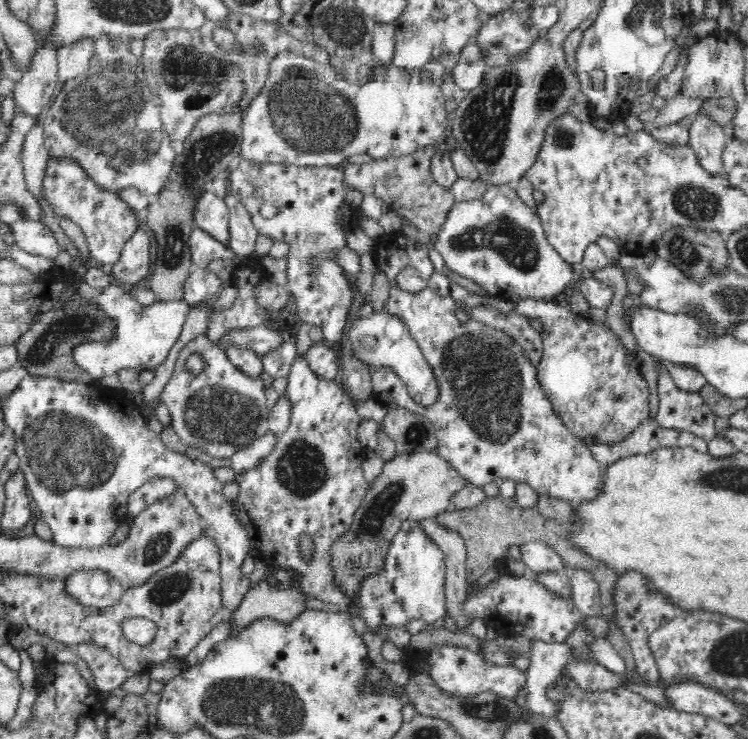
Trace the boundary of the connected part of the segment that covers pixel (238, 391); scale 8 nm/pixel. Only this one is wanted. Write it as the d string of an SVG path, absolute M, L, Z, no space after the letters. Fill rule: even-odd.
M208 326L207 332L200 332L194 340L186 344L186 347L178 354L174 364L172 378L166 384L160 399L166 404L171 413L171 427L182 443L192 448L200 448L203 457L210 458L232 458L235 453L249 448L258 438L261 438L269 431L269 410L266 407L266 386L260 376L251 376L249 372L243 372L241 368L235 366L231 360L221 353L212 353L212 344L209 340ZM192 352L209 352L208 371L201 376L193 376L184 369L186 357Z

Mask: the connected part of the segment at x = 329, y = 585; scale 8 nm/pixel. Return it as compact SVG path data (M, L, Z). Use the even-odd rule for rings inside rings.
M298 352L294 356L287 377L287 393L292 401L290 426L279 436L271 456L262 460L256 468L235 474L238 494L230 500L229 511L246 531L249 552L256 552L258 560L266 566L283 570L290 578L294 593L348 609L352 598L343 593L339 583L341 577L334 567L334 544L350 532L356 512L370 488L362 473L364 458L359 457L364 448L357 434L361 416L351 395L333 378L326 379L314 372L306 356L306 352ZM300 533L310 534L316 543L316 558L308 564L295 556L295 538Z

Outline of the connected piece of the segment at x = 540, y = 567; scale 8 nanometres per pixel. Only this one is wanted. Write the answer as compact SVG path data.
M535 540L520 546L522 560L529 573L536 571L567 571L562 555L552 545Z

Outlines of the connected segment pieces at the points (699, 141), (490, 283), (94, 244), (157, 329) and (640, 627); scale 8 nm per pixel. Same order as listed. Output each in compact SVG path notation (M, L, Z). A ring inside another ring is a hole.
M696 114L686 142L696 153L700 165L712 174L721 172L721 152L727 145L722 127Z
M492 183L486 184L485 190L478 197L473 199L468 199L466 201L457 202L457 205L454 206L448 222L444 224L444 230L442 234L437 239L434 239L432 245L434 248L440 251L440 254L443 256L445 265L448 266L456 274L468 278L468 280L474 280L480 290L484 290L484 294L487 294L488 297L493 299L508 299L516 295L520 299L544 299L545 301L550 301L554 295L562 294L564 289L572 282L574 278L574 271L572 266L567 262L564 262L563 258L560 258L555 250L552 248L552 245L547 240L547 236L542 226L541 219L538 216L534 216L534 213L526 206L526 203L518 195L518 189L516 189L517 183L502 183L501 185Z
M50 160L44 178L46 199L54 205L60 216L78 224L86 236L89 254L95 265L107 268L118 260L122 245L138 228L134 214L122 204L118 194L108 192L91 184L83 170L67 160Z
M117 283L109 285L104 290L96 291L88 284L78 286L78 291L83 298L95 300L111 316L118 318L119 338L110 345L83 345L76 352L76 361L94 380L98 383L106 376L112 376L118 372L122 366L134 366L139 372L142 370L154 370L158 364L162 364L168 357L170 350L178 340L182 326L186 320L188 312L187 304L182 300L180 302L162 303L140 308L136 301L132 301L130 296L124 293L124 286Z
M622 569L617 573L616 582L612 588L611 606L613 606L613 614L608 620L608 622L612 621L632 647L636 667L634 673L650 684L658 684L659 678L654 659L651 657L649 648L647 648L648 637L662 623L672 620L678 614L679 607L670 595L654 589L654 584L653 578L646 573L634 569Z

